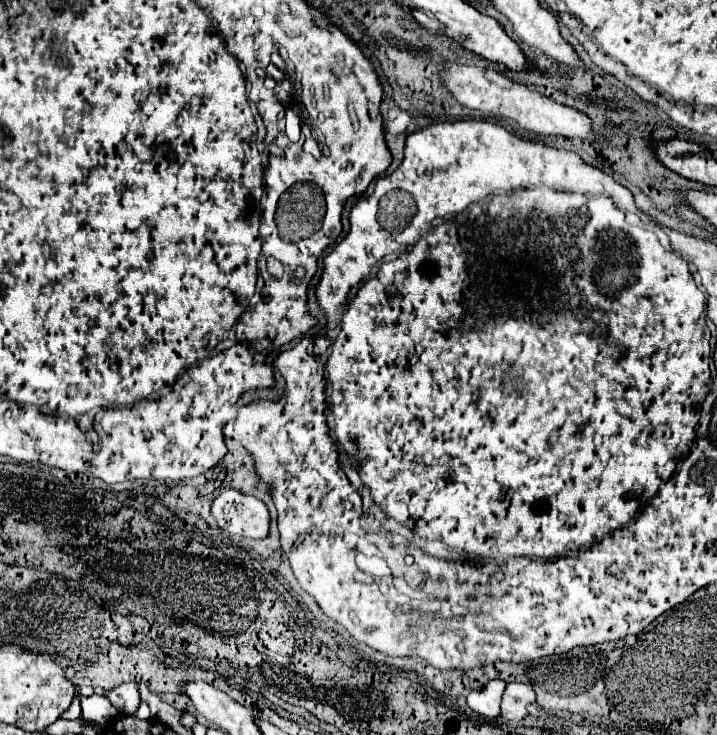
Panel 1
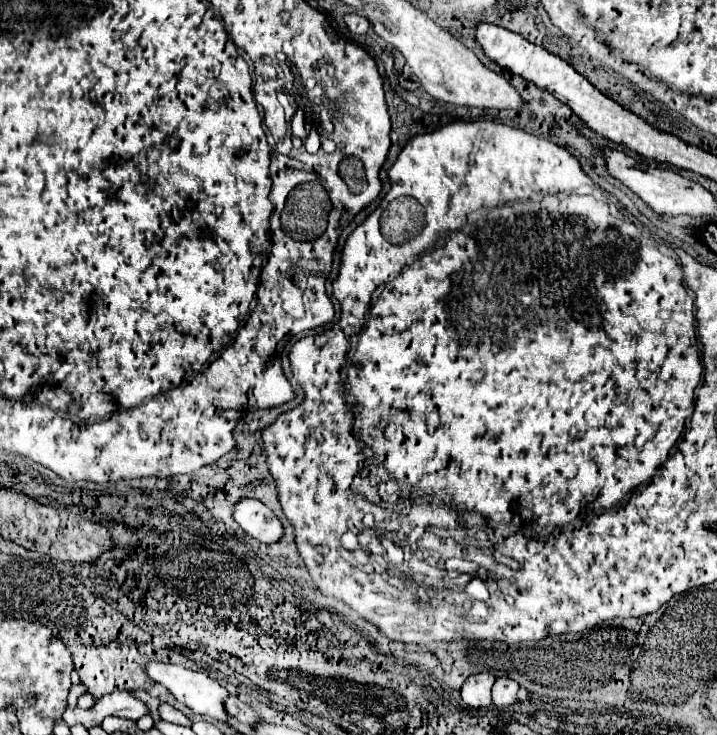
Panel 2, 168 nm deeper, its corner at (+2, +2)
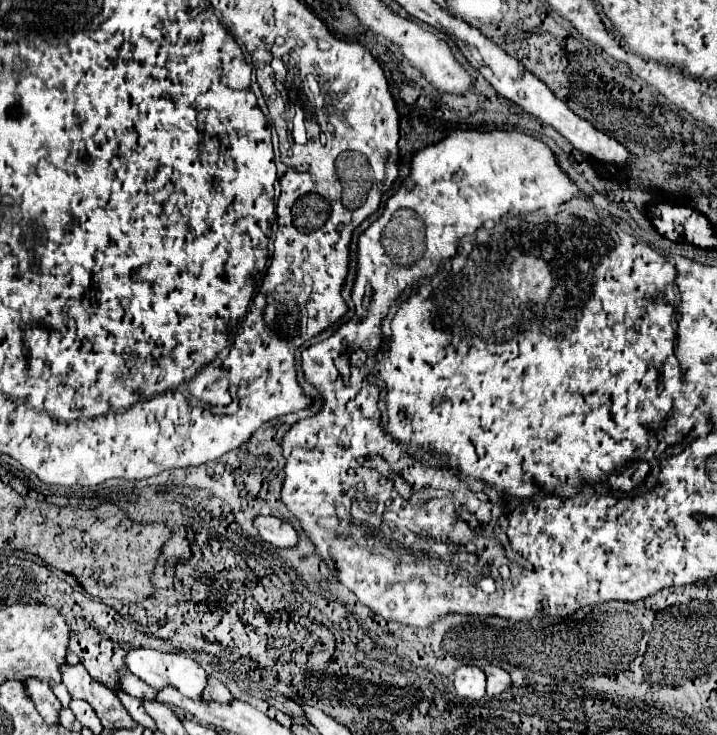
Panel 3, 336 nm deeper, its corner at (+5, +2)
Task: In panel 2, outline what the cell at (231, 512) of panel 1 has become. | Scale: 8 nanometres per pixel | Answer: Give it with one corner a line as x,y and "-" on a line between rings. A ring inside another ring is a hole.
242,499
234,507
234,519
250,537
262,543
276,543
284,535
280,519
258,499

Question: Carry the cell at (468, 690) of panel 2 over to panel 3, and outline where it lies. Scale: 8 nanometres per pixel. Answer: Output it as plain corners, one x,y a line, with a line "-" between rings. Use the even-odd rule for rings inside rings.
463,665
455,671
455,691
463,699
479,701
485,697
485,673
479,667

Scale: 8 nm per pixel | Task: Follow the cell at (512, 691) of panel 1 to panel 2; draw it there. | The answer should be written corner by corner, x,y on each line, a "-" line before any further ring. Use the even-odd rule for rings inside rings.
498,677
494,687
492,687
492,701
494,705
512,705
516,703
516,693
518,693
518,683
510,677

